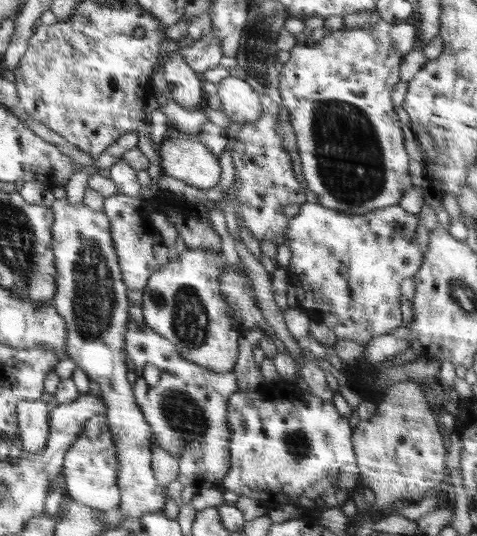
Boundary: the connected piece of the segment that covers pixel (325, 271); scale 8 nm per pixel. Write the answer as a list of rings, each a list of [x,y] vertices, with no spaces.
[[[305,203],[294,210],[287,212],[283,216],[283,222],[285,224],[286,243],[290,250],[290,263],[285,267],[288,273],[288,284],[295,288],[295,292],[298,294],[298,301],[309,320],[327,325],[337,337],[344,339],[351,339],[359,345],[365,345],[374,336],[383,336],[397,330],[402,325],[401,320],[401,282],[405,278],[413,279],[415,273],[420,269],[422,265],[422,253],[419,250],[419,243],[415,237],[415,230],[417,230],[418,218],[416,215],[403,211],[403,208],[399,206],[391,206],[387,208],[381,208],[377,211],[369,213],[363,213],[361,216],[357,216],[353,213],[341,213],[335,210],[325,208],[321,204],[309,204]]]

